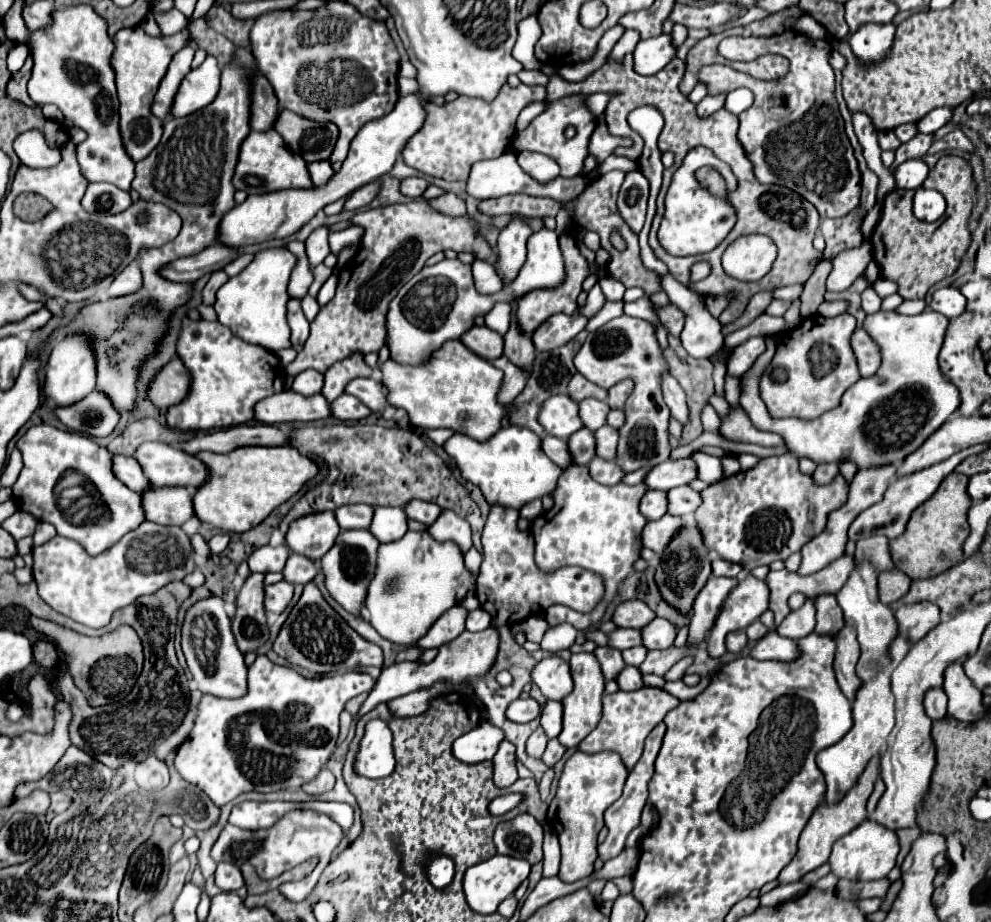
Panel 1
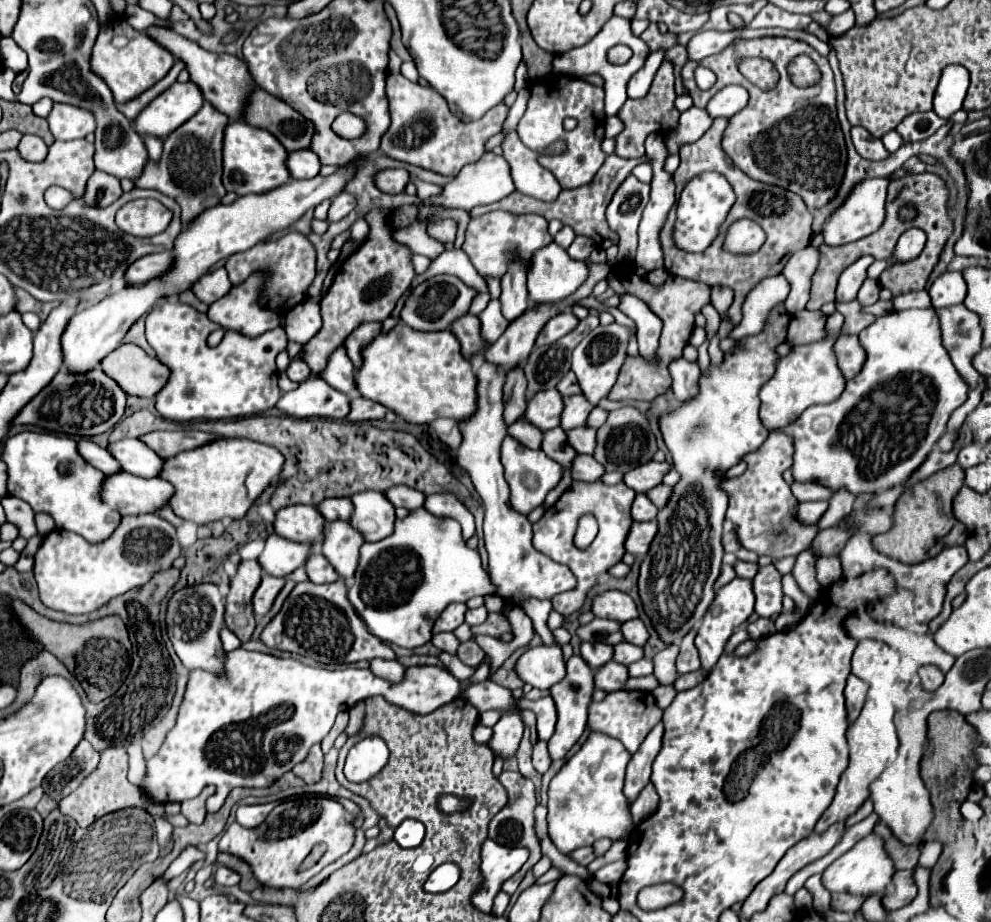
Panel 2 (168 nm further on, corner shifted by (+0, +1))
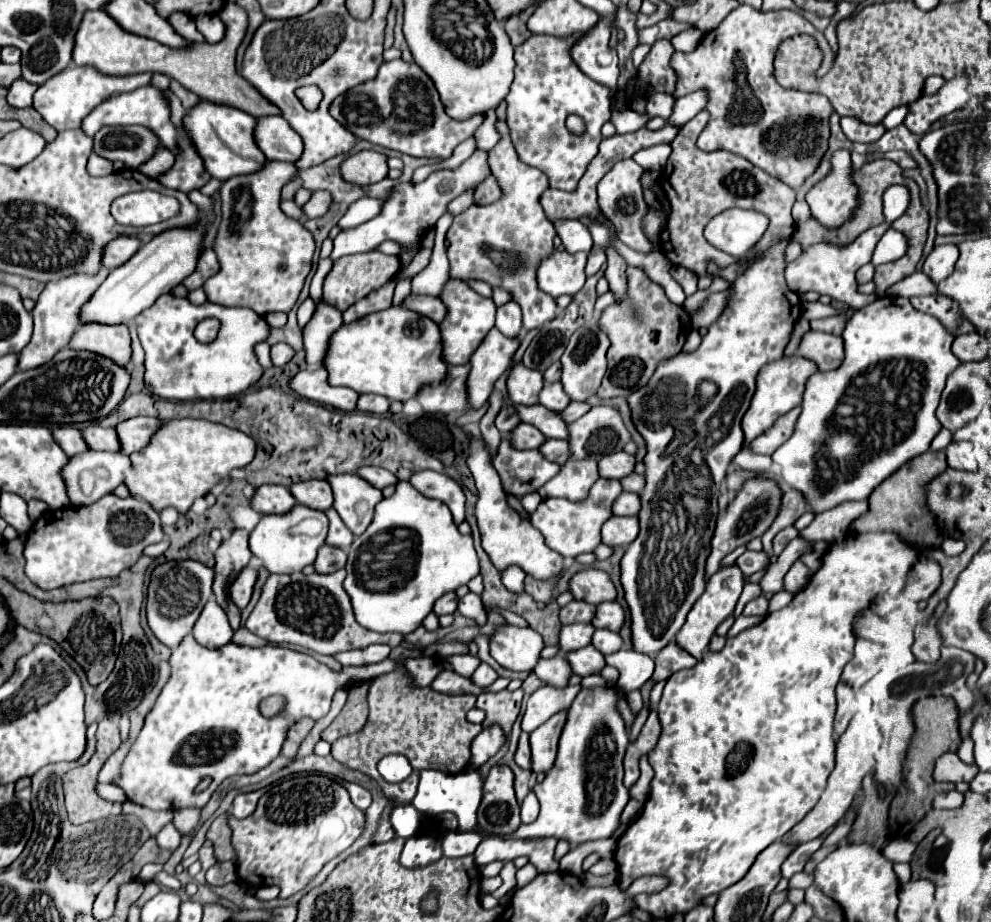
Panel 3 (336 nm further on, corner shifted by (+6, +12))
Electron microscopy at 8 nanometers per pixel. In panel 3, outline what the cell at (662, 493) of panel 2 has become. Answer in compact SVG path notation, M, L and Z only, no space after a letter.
M629 474L627 478L621 480L621 486L625 492L635 492L639 494L645 488L645 478L641 474Z

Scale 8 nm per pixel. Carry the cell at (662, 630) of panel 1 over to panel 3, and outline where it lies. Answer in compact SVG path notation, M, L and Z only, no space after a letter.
M603 602L597 606L593 626L619 632L623 628L623 624L625 624L625 610L617 602Z

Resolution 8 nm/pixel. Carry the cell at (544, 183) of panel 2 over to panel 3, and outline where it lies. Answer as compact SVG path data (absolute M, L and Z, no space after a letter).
M497 120L495 128L501 134L501 140L493 150L489 150L489 166L503 188L503 198L489 206L473 204L463 214L453 218L447 232L451 242L447 248L447 258L451 262L453 278L485 280L491 286L509 290L513 300L517 300L523 310L525 330L535 330L557 316L555 298L543 294L535 282L535 264L553 252L555 238L555 228L539 204L539 196L549 188L549 180L541 170L523 164L515 146L511 144L509 126L505 120Z

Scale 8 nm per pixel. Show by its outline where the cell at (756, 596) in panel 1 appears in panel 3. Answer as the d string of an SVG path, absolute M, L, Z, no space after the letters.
M737 564L719 568L719 572L715 572L715 574L709 578L707 590L701 594L699 602L695 602L695 606L689 610L685 624L683 624L683 628L679 630L679 634L677 634L679 646L699 660L699 658L703 656L705 648L709 646L709 640L711 640L711 636L715 634L717 626L719 626L727 616L733 614L735 604L737 604L737 600L739 600L739 596L741 596L743 586L745 586L745 576L743 576L743 572L739 570Z

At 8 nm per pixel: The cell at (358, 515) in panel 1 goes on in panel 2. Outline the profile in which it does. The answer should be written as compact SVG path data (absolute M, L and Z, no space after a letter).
M331 497L331 499L325 499L317 505L317 511L323 515L325 521L335 521L335 519L343 519L343 521L349 521L351 513L353 513L353 503L351 499L343 497Z

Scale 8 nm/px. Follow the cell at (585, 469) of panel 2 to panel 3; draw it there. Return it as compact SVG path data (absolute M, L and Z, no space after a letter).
M549 440L547 444L543 444L539 448L551 462L563 466L569 458L571 458L571 452L569 452L569 442L567 440Z

